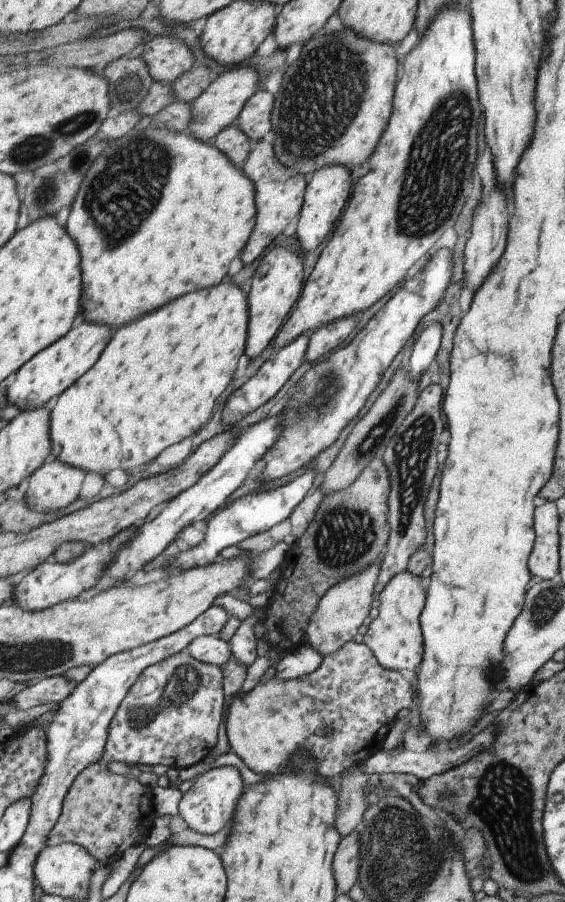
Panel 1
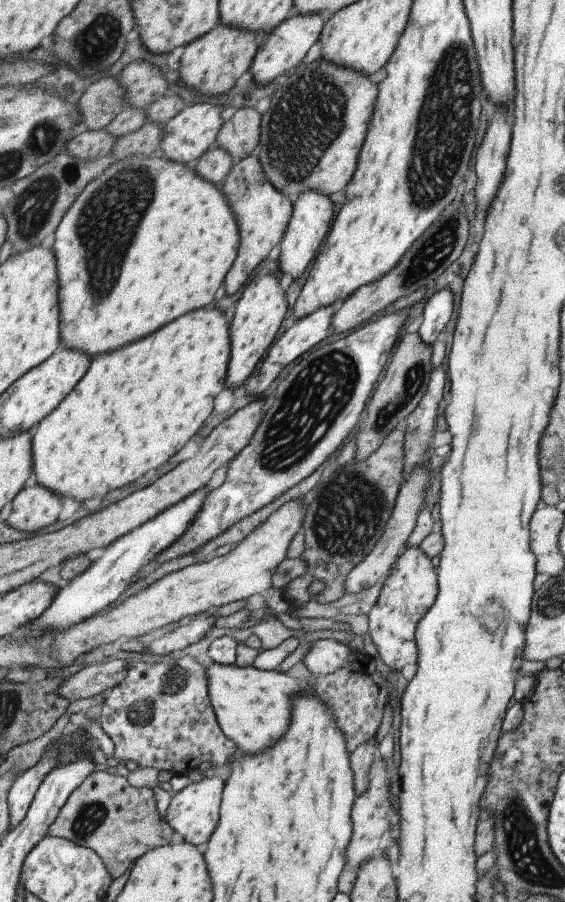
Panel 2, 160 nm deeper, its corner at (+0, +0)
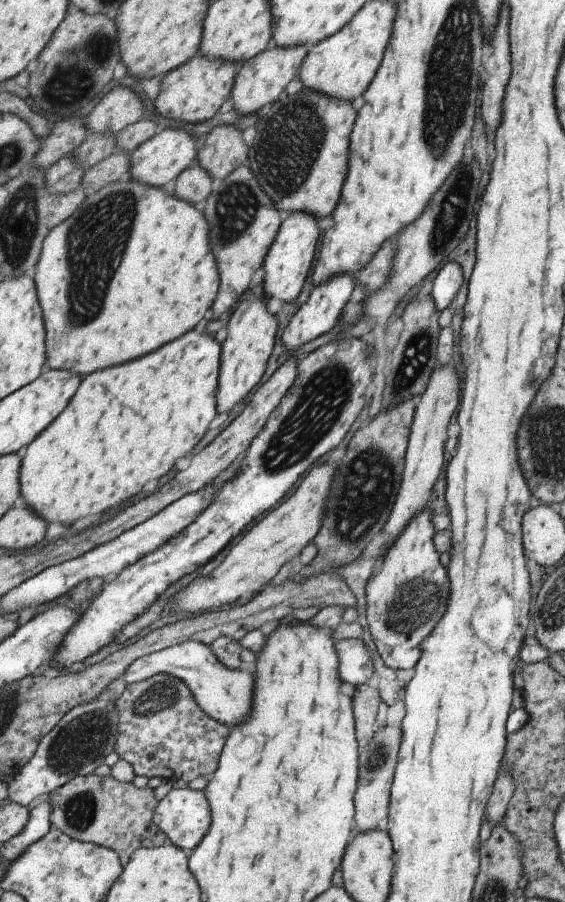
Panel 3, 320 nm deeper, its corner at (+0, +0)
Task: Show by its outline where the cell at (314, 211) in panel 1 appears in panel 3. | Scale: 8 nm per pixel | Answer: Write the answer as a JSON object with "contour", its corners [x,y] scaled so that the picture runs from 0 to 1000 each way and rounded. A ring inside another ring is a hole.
{"contour":[[[519,236],[504,241],[504,246],[499,248],[499,255],[487,265],[480,279],[473,283],[473,290],[465,297],[473,308],[467,310],[476,329],[487,328],[501,335],[522,335],[547,308],[547,302],[554,297],[554,288],[561,282],[561,274],[566,273],[572,259],[565,255],[565,248],[556,239],[542,236]]]}

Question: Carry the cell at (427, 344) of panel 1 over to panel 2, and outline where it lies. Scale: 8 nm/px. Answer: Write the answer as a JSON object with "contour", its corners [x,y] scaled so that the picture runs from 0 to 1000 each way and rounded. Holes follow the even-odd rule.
{"contour":[[[795,319],[770,323],[754,335],[749,344],[749,356],[742,364],[747,376],[763,382],[777,376],[784,363],[802,348],[802,325]]]}

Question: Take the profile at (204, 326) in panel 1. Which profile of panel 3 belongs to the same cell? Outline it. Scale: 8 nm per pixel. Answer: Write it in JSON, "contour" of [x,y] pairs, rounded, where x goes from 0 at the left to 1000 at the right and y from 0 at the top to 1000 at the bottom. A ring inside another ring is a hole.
{"contour":[[[343,366],[331,373],[310,377],[310,381],[296,381],[296,386],[281,386],[281,390],[271,390],[267,395],[253,395],[253,399],[235,399],[232,404],[218,404],[211,408],[193,408],[182,412],[172,412],[168,417],[154,417],[147,421],[147,430],[133,437],[133,443],[119,450],[119,457],[104,460],[101,465],[83,473],[51,496],[39,508],[39,523],[35,528],[37,554],[71,573],[76,573],[85,580],[103,579],[108,581],[133,581],[136,576],[147,576],[165,570],[189,568],[196,563],[214,561],[228,552],[242,550],[253,545],[257,537],[274,540],[281,535],[281,530],[288,530],[317,508],[327,508],[345,496],[363,486],[373,468],[386,460],[386,428],[388,416],[393,402],[393,381],[384,381],[377,374],[361,368],[352,370]]]}

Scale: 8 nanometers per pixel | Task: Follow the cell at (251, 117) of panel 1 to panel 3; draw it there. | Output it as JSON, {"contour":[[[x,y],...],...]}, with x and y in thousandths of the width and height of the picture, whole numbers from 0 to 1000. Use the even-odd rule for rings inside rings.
{"contour":[[[384,140],[368,147],[350,166],[350,182],[365,188],[379,198],[396,198],[427,185],[434,177],[441,177],[442,162],[434,160],[428,145],[412,140]]]}

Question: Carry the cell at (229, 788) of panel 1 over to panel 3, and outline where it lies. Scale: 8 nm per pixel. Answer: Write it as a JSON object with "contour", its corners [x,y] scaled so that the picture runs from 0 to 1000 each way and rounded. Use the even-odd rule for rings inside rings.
{"contour":[[[303,874],[281,888],[273,900],[273,912],[299,928],[308,937],[324,942],[343,942],[363,929],[373,916],[373,894],[361,876],[347,877],[335,874]]]}

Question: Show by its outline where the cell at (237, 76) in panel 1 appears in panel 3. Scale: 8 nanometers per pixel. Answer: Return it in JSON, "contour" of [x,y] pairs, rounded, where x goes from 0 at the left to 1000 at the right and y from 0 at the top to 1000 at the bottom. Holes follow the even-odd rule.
{"contour":[[[299,142],[283,145],[232,170],[228,193],[242,203],[299,210],[306,202],[324,193],[324,190],[338,184],[338,180],[350,175],[350,166],[361,153],[356,151],[352,155],[345,155],[342,151],[335,151],[327,144],[319,142],[317,144]]]}

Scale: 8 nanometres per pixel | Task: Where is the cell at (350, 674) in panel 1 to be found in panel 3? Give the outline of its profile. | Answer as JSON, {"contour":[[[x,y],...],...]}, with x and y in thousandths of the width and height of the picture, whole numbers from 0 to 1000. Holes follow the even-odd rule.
{"contour":[[[327,711],[313,716],[257,726],[237,734],[219,748],[218,754],[225,758],[241,757],[285,746],[301,747],[324,754],[343,767],[349,780],[391,803],[412,805],[412,803],[427,800],[444,789],[448,763],[451,763],[448,747],[407,742],[386,731],[375,715],[359,711]]]}

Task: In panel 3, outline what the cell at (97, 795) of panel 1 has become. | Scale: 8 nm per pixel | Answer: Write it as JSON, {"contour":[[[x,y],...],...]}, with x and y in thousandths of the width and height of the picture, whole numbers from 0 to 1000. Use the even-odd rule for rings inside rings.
{"contour":[[[198,858],[135,860],[119,869],[81,882],[94,895],[90,911],[122,927],[152,935],[204,941],[218,960],[230,956],[244,940],[278,940],[301,935],[299,928],[273,912],[273,900],[281,888],[271,875],[235,871],[207,865]]]}

